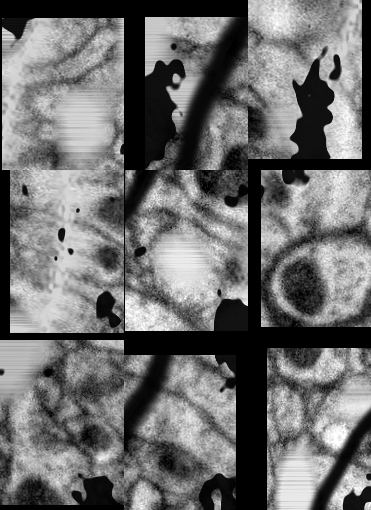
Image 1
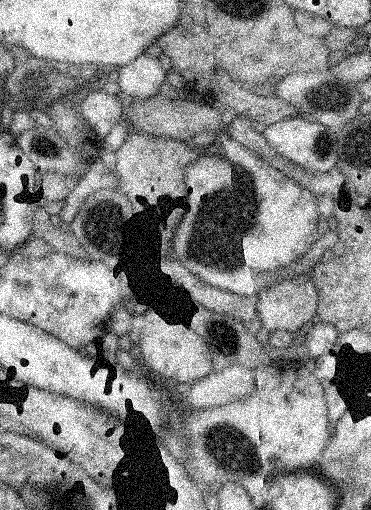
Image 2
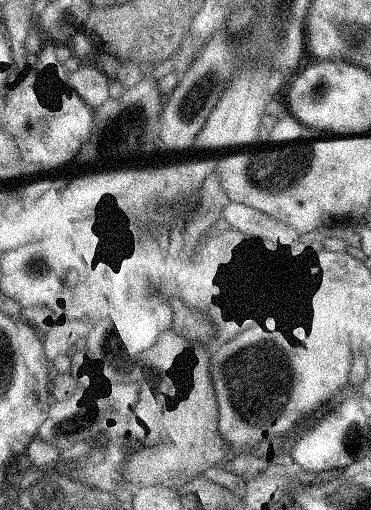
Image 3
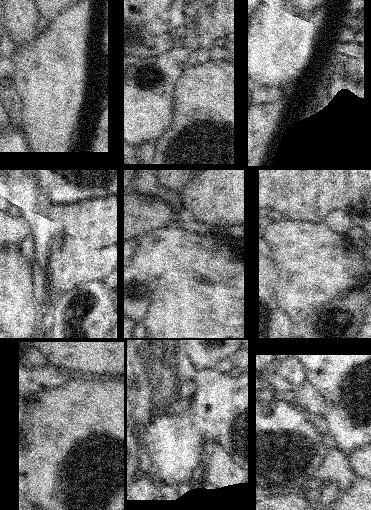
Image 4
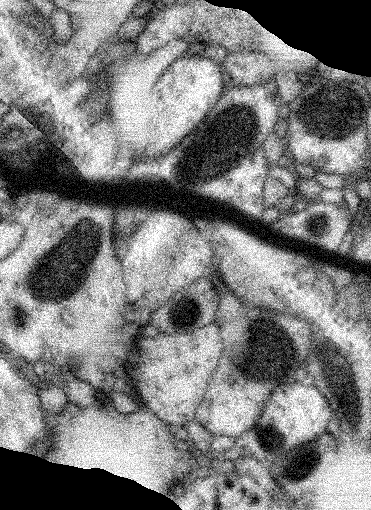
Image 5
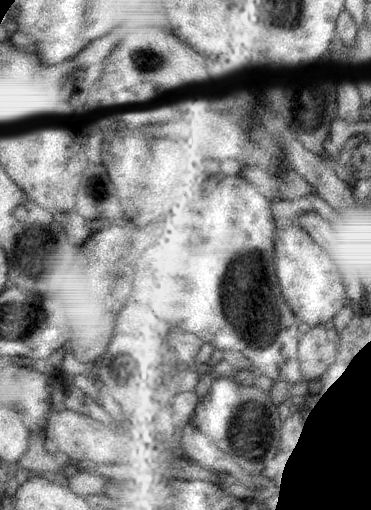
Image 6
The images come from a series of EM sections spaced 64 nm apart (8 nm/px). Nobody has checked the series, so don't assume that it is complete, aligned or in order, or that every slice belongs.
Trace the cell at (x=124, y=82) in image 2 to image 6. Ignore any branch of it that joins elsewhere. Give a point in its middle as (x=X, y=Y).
(x=6, y=436)

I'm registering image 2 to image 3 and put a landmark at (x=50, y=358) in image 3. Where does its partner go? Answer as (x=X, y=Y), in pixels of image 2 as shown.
(x=37, y=212)

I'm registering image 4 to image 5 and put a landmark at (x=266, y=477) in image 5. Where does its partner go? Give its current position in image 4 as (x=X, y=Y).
(x=143, y=48)

